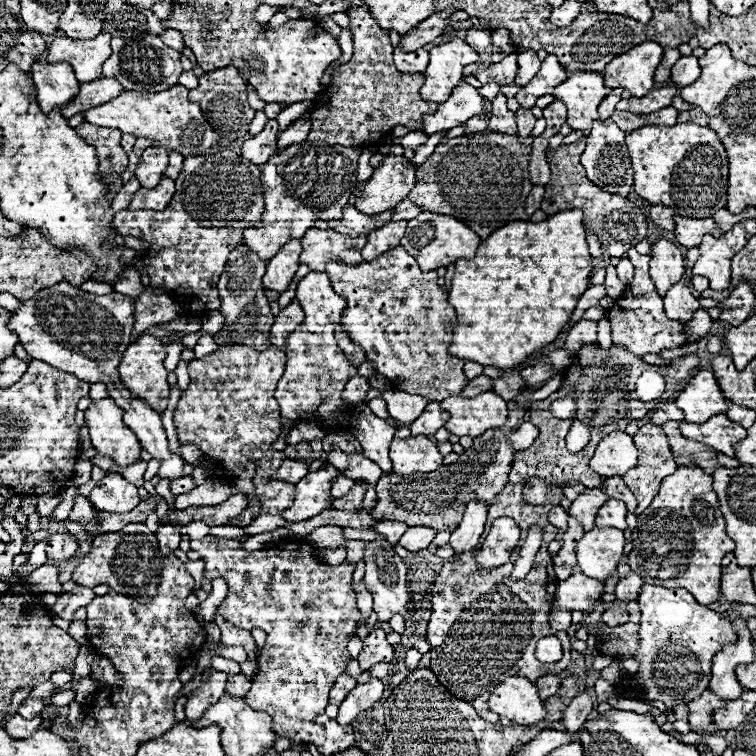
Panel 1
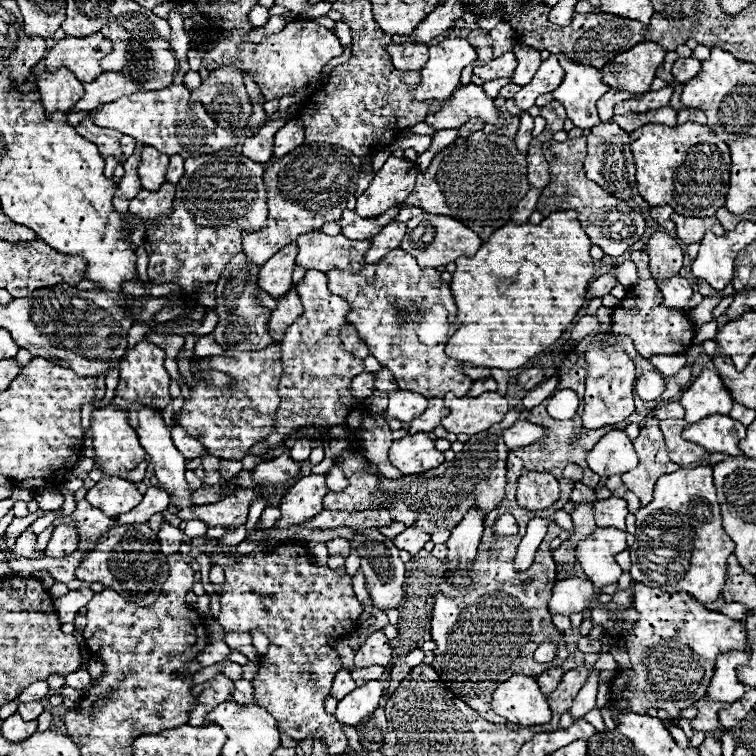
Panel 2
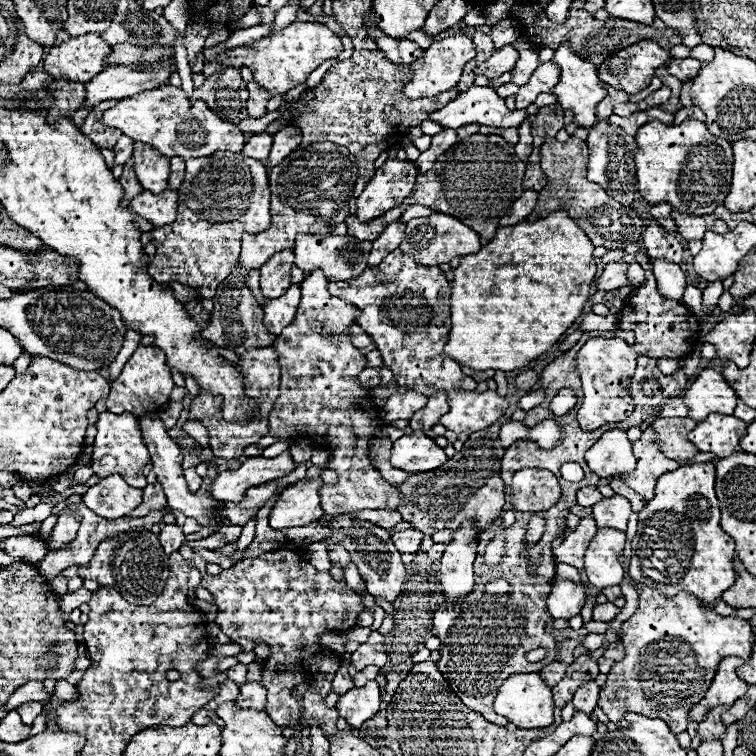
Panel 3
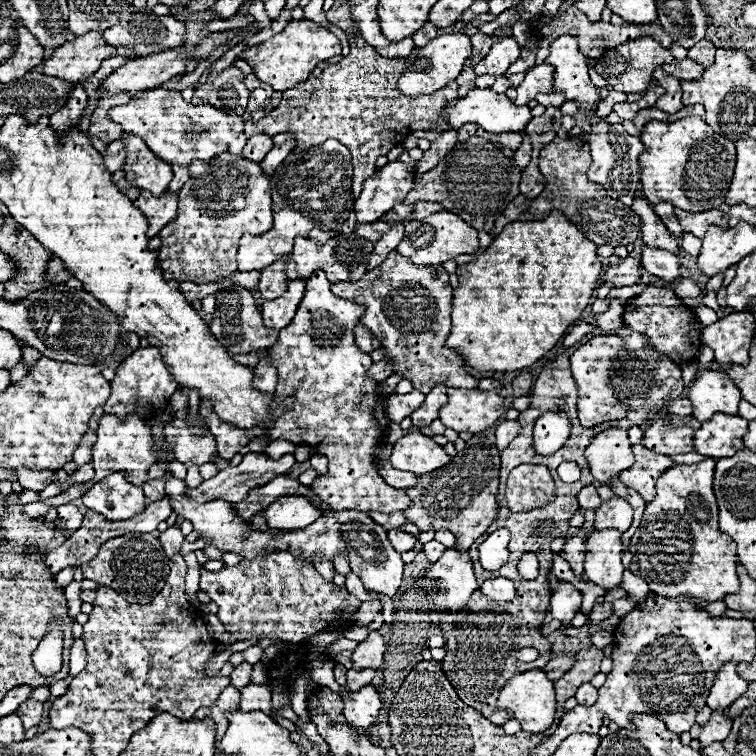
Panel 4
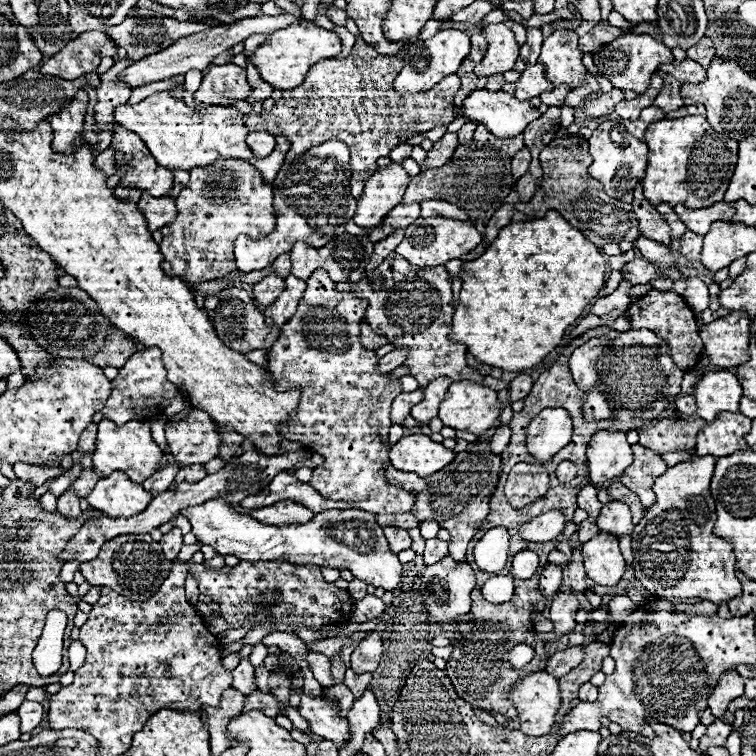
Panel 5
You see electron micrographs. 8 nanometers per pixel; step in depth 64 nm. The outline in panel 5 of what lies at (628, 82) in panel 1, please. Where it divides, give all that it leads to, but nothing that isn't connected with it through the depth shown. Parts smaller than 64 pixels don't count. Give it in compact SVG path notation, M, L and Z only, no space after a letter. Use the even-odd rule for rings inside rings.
M624 34L622 38L602 46L594 54L594 64L598 68L598 74L608 78L614 88L618 90L632 90L636 94L642 94L650 86L650 76L658 70L660 64L674 62L674 56L670 48L666 48L662 42L656 42L652 36L636 36L636 34Z

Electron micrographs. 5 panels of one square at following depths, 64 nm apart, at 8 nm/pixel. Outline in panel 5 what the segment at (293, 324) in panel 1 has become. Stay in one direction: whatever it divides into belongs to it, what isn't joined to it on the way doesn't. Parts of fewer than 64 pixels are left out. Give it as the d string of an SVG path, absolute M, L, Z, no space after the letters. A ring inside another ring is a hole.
M292 274L286 278L286 290L280 294L280 298L270 304L264 310L266 316L266 324L268 326L284 326L288 322L288 318L292 318L292 314L296 312L296 306L302 298L306 290L306 282L300 282L300 278L294 278Z

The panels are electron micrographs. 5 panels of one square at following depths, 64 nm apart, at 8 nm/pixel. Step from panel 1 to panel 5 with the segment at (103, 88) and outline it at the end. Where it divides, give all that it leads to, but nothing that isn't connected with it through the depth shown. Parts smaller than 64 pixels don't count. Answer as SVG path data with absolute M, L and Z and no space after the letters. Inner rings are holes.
M288 12L280 14L280 16L260 16L260 18L244 18L244 20L238 20L234 24L228 24L228 26L218 26L218 28L212 28L212 30L206 30L206 32L200 32L200 34L192 34L188 38L180 38L180 42L168 46L168 50L162 50L160 54L152 54L152 58L140 58L136 60L134 64L128 66L128 70L124 70L120 76L118 76L118 82L124 82L128 84L130 88L140 88L140 86L146 86L146 84L152 84L152 82L160 82L160 80L168 80L176 74L186 74L188 70L204 70L208 68L208 64L218 56L222 54L224 50L232 48L234 44L246 40L250 34L272 34L280 28L286 28L294 22L298 22L302 18L296 18Z

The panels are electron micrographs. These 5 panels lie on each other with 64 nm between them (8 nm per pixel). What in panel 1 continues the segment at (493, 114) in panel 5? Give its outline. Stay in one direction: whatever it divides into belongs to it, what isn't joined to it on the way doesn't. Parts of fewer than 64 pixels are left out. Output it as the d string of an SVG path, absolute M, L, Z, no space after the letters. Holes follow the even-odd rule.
M460 82L460 86L452 90L450 98L440 104L432 116L424 116L422 132L426 136L432 136L436 132L450 130L468 122L472 116L482 114L482 102L484 98L478 94L476 88L468 86L466 82Z

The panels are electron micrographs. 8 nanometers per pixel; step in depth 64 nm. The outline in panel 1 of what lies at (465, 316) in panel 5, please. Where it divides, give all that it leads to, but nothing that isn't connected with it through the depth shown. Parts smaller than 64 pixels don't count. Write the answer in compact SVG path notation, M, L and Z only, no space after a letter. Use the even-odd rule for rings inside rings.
M580 210L554 214L542 222L510 222L482 240L472 260L458 258L454 266L448 304L456 310L457 324L452 330L454 338L448 350L456 358L504 370L516 368L526 356L556 340L564 322L572 316L578 298L588 288L590 272L594 268Z

